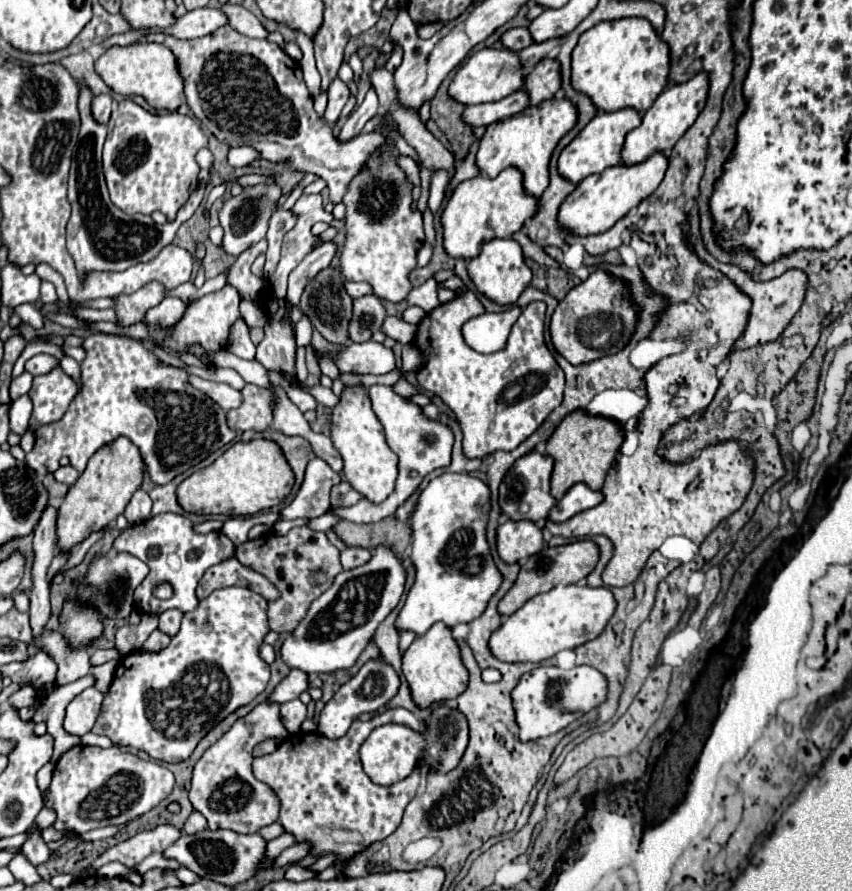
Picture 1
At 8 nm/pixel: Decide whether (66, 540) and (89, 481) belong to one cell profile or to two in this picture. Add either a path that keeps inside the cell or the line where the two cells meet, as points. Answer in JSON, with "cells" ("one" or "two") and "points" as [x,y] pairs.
{"cells":"one","points":[[66,538]]}

